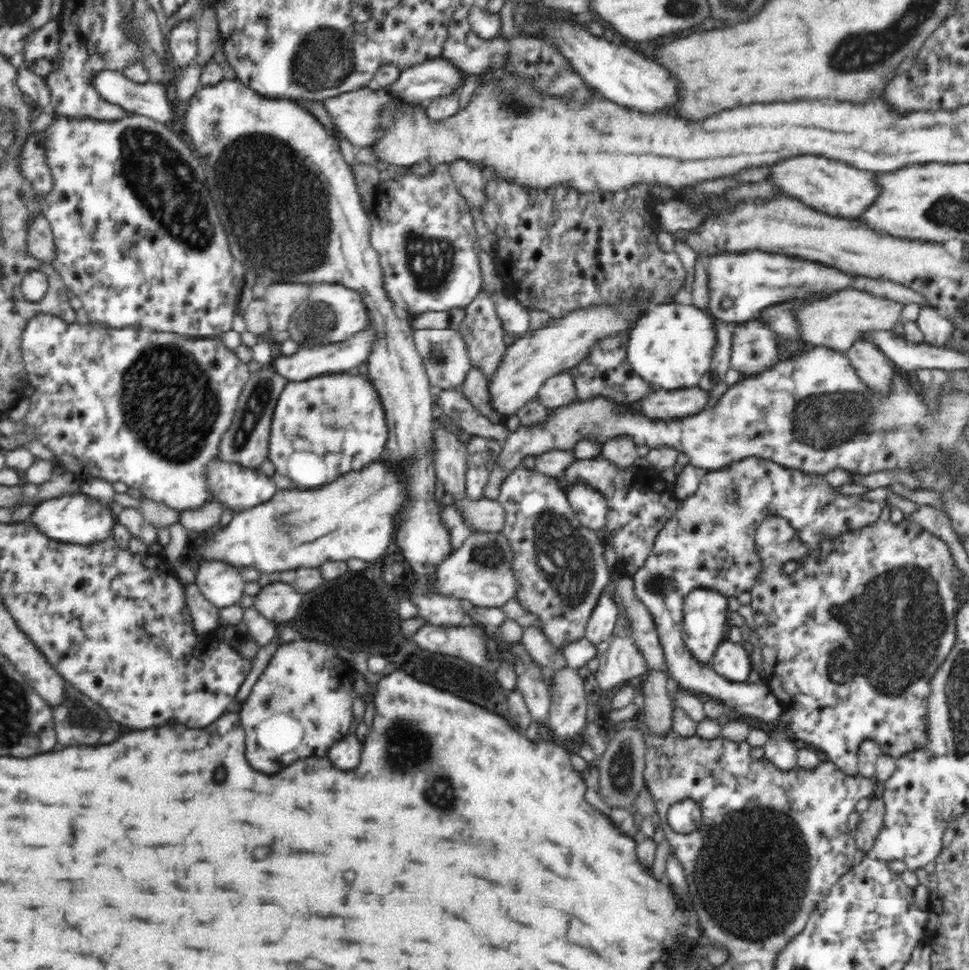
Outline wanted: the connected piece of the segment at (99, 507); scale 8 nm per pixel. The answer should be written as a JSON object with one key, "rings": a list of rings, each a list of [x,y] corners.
{"rings":[[[78,492],[74,495],[50,499],[39,504],[35,507],[33,521],[40,531],[52,539],[66,544],[93,547],[113,538],[114,528],[119,522],[121,509],[124,507],[114,501],[102,502],[98,498],[92,498]]]}

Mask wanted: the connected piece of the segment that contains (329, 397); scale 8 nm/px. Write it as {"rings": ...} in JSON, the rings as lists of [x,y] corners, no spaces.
{"rings":[[[330,374],[330,376],[324,375],[312,380],[306,380],[305,382],[286,383],[280,396],[278,396],[274,410],[272,410],[268,446],[266,446],[266,458],[274,464],[275,472],[291,478],[292,482],[296,484],[296,488],[300,490],[310,490],[324,486],[328,483],[333,483],[336,479],[340,479],[341,476],[348,475],[349,472],[364,471],[366,467],[378,463],[380,454],[382,454],[382,448],[384,448],[384,442],[386,442],[386,421],[384,420],[384,411],[382,403],[378,398],[378,393],[376,393],[376,389],[371,382],[366,382],[362,376]]]}

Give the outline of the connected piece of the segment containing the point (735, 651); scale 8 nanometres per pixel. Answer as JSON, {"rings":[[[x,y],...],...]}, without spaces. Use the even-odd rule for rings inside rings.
{"rings":[[[727,638],[718,646],[710,666],[714,672],[731,681],[744,681],[751,672],[746,648],[741,643],[734,644]]]}

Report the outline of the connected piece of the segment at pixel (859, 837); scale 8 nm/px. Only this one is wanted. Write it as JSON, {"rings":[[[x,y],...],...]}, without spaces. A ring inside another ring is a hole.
{"rings":[[[873,798],[866,811],[860,814],[854,839],[858,849],[862,850],[866,856],[873,849],[876,839],[884,824],[885,802],[882,798]]]}

